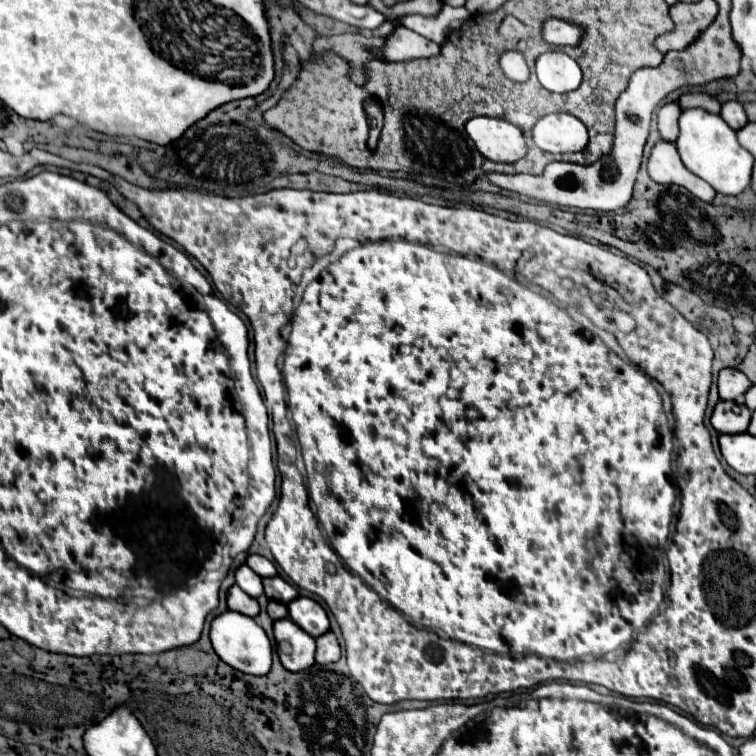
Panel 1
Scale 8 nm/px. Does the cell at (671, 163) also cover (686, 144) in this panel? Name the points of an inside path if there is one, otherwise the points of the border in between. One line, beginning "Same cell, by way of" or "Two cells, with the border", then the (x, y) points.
Two cells, with the border (675, 143), (685, 168), (695, 174), (696, 177), (702, 178), (708, 185), (711, 185), (716, 190), (716, 193)

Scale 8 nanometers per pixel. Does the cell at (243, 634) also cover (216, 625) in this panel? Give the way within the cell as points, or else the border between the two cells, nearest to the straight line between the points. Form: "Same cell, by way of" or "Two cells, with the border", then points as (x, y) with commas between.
Same cell, by way of (230, 632)

